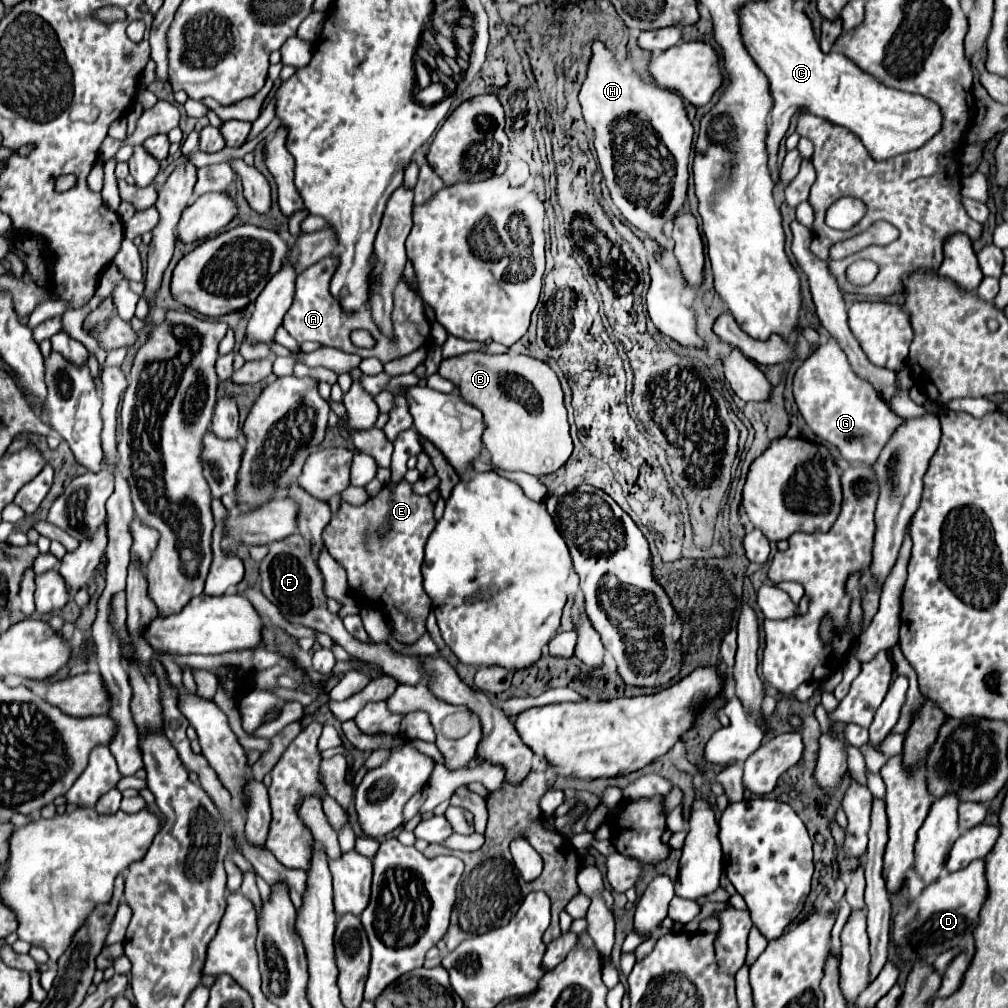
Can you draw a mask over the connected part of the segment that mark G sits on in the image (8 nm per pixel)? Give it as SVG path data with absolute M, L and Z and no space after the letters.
M836 338L822 344L798 368L794 374L794 400L814 434L834 444L848 462L872 464L876 454L884 448L884 442L892 436L892 430L902 422L902 418L898 418L878 396L874 386L852 370L850 360Z

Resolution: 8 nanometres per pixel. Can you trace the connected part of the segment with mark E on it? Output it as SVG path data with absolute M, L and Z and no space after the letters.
M400 480L398 484L386 484L362 506L340 500L338 510L322 532L328 552L346 570L350 592L362 604L374 606L392 624L394 640L402 644L414 644L426 634L426 618L432 602L424 594L420 566L424 544L434 526L434 502L428 496L416 494L406 480Z

